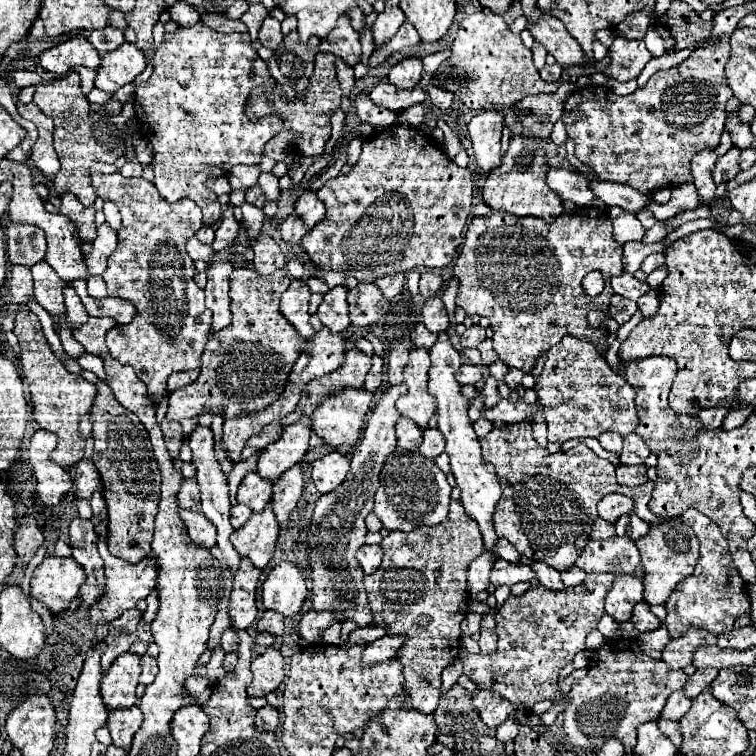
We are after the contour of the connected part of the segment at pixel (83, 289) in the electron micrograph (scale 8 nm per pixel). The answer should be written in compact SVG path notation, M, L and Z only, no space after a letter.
M77 279L72 283L72 287L79 295L87 313L91 317L113 317L117 323L129 323L135 317L135 307L121 299L121 297L103 297L103 299L93 299L87 291L87 283L84 279Z

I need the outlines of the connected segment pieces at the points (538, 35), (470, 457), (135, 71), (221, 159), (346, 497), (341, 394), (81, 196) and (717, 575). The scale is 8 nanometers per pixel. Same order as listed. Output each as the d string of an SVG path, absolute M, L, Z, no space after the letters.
M539 9L539 19L537 21L527 21L527 29L531 31L531 35L535 37L537 43L541 43L555 59L559 65L589 65L589 61L583 59L583 51L579 47L579 43L569 35L569 31L565 29L565 25L549 15L547 11Z
M439 333L435 345L429 349L431 355L431 369L429 369L429 395L435 397L437 401L437 429L443 433L445 437L445 453L449 455L449 463L451 463L451 473L455 475L457 487L461 489L461 503L465 507L465 513L475 519L479 523L483 541L487 549L493 549L497 535L493 529L493 511L495 505L501 497L501 487L495 475L495 469L483 461L481 457L481 445L479 439L473 431L473 425L467 417L467 409L469 409L469 399L461 393L461 383L457 383L455 373L461 369L463 359L461 355L455 351L455 347L449 341L447 333Z
M125 41L115 51L103 55L103 61L97 69L95 87L105 93L113 93L115 89L131 83L145 69L145 65L147 61L143 51Z
M201 21L193 27L181 27L175 33L165 33L161 47L155 51L153 59L153 75L135 87L133 107L135 119L139 123L141 135L153 145L155 157L151 169L155 173L155 187L163 199L169 203L179 201L183 197L193 199L203 209L203 225L211 227L221 219L221 205L218 196L205 185L207 179L227 175L235 165L255 165L263 157L265 143L283 131L281 115L267 115L261 119L249 119L245 115L245 107L249 103L251 89L261 85L279 89L281 97L287 101L299 99L307 89L295 91L293 87L285 87L277 83L263 61L251 47L251 39L246 33L217 33L203 25Z
M401 383L401 385L393 385L389 387L377 407L373 409L371 417L369 417L369 423L365 427L365 433L363 433L363 439L359 441L359 445L355 447L355 451L351 453L351 471L347 475L347 479L331 493L325 493L317 499L315 503L315 511L313 511L313 519L311 519L311 525L309 525L309 533L307 533L307 549L311 551L309 553L309 565L311 565L311 601L313 601L313 609L315 611L337 611L337 619L339 621L355 621L359 627L367 627L371 623L371 611L369 611L369 599L367 599L367 591L363 589L363 571L355 559L355 553L361 545L365 545L365 517L373 511L373 497L375 497L375 491L379 487L379 471L387 459L389 453L395 451L395 445L397 445L397 439L395 439L395 423L397 419L401 417L397 407L395 407L395 401L407 393L407 387Z
M349 387L345 391L337 391L337 395L325 395L325 399L321 401L321 407L317 407L317 411L313 411L311 415L315 433L335 449L341 445L357 445L361 437L361 429L365 425L367 411L373 407L373 401L375 401L375 395L369 395L369 391L365 391L363 387L357 387L357 389Z
M69 73L65 77L53 79L49 83L35 85L33 103L55 121L55 151L61 161L61 169L53 177L53 187L57 195L73 193L85 207L91 207L95 201L95 191L89 183L89 165L91 161L115 163L125 151L125 121L121 113L117 117L95 113L89 107L87 97L79 89L79 75Z
M687 509L681 519L695 531L699 539L699 561L695 565L693 575L685 577L669 595L665 607L667 607L667 619L665 625L669 629L671 637L679 637L689 625L705 627L711 633L719 635L733 629L733 621L739 615L751 613L747 583L739 575L733 557L729 553L729 547L725 543L725 537L721 535L721 529L703 513L697 509Z

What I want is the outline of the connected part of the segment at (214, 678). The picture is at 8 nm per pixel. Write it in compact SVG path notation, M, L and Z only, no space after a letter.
M221 645L211 651L211 661L207 663L207 679L209 679L211 683L217 683L217 681L225 675L223 657L225 657L225 651L223 651Z

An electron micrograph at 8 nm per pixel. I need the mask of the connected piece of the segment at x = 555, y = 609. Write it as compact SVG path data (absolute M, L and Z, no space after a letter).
M595 573L593 577L585 579L581 585L565 587L561 591L549 591L549 589L529 589L523 595L515 597L511 595L501 607L497 607L497 635L499 645L497 651L489 656L466 653L459 660L463 664L463 673L471 677L473 683L477 683L481 689L495 691L501 697L515 703L515 707L531 709L535 703L543 699L553 699L553 693L557 691L559 671L567 663L573 661L573 657L585 649L585 637L589 631L597 629L599 619L605 615L603 599L605 593L611 589L615 575L609 573Z

